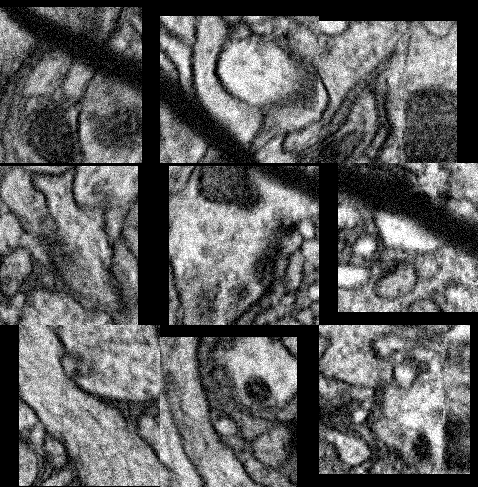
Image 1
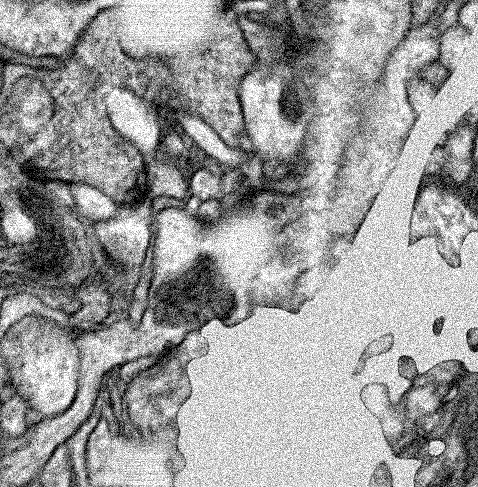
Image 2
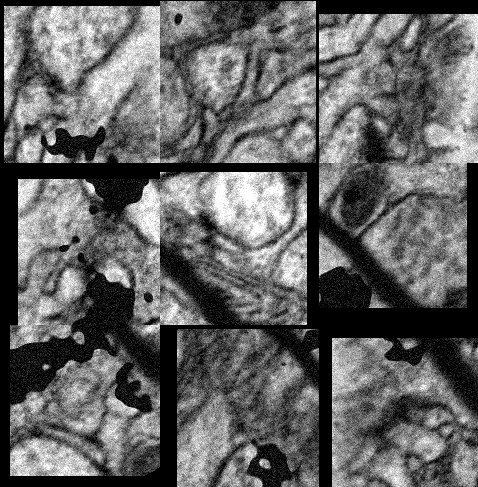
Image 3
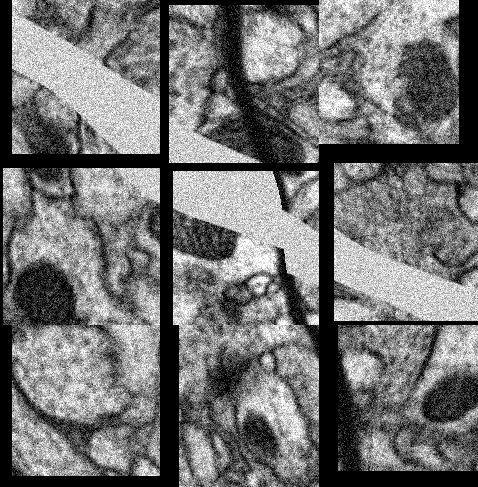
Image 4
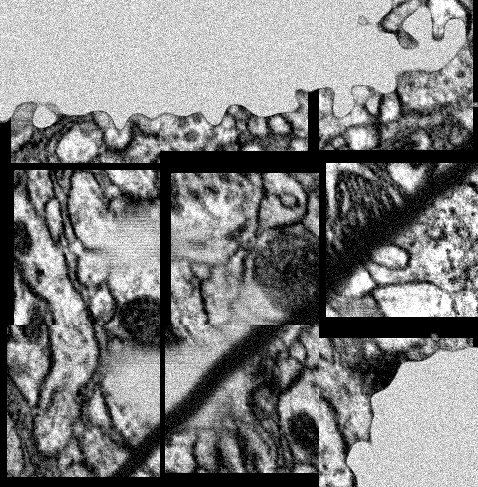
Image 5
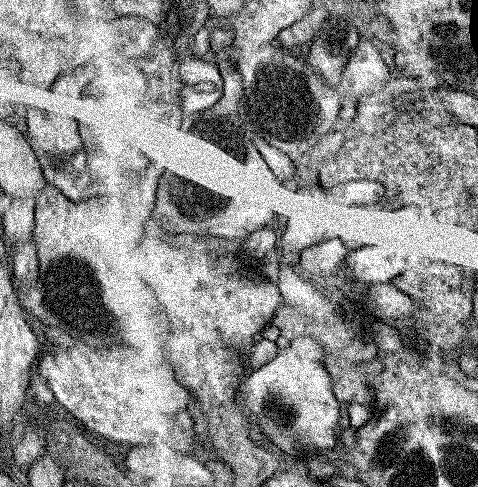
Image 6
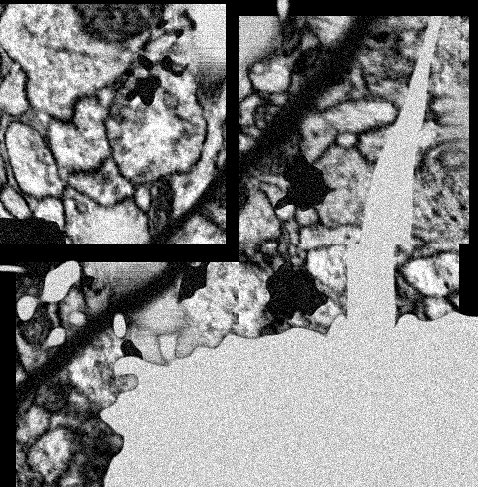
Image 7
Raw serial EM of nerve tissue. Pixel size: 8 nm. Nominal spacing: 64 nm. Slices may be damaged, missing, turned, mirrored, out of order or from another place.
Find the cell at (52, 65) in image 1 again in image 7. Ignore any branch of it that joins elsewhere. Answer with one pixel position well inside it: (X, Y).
(11, 96)

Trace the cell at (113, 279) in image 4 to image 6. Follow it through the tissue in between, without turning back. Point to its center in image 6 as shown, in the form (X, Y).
(132, 206)

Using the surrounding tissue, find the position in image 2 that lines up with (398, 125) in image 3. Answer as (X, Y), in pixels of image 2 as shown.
(318, 11)

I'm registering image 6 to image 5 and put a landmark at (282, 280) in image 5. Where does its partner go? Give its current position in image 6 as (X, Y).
(189, 193)

